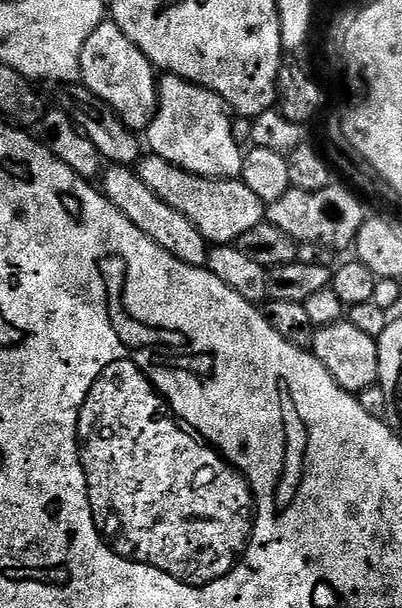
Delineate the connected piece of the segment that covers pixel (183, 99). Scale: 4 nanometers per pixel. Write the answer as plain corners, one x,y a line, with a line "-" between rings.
161,76
158,88
160,102
156,108
156,118
146,131
147,148
155,156
199,177
239,178
245,150
240,149
236,142
236,133
232,130
234,117
224,100
216,93
211,93
193,81
186,81
183,77

